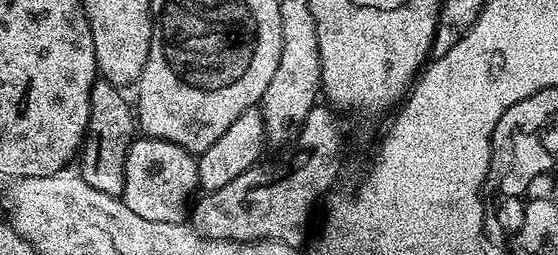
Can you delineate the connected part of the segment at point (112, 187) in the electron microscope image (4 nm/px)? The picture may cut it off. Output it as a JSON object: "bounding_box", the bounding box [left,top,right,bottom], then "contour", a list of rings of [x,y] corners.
{"bounding_box":[78,79,136,198],"contour":[[[106,79],[95,80],[89,99],[89,124],[86,126],[87,136],[83,140],[82,150],[78,161],[78,174],[92,189],[109,196],[121,198],[124,187],[124,165],[127,161],[127,151],[136,137],[136,117],[133,106],[124,97],[125,92],[111,85]]]}

